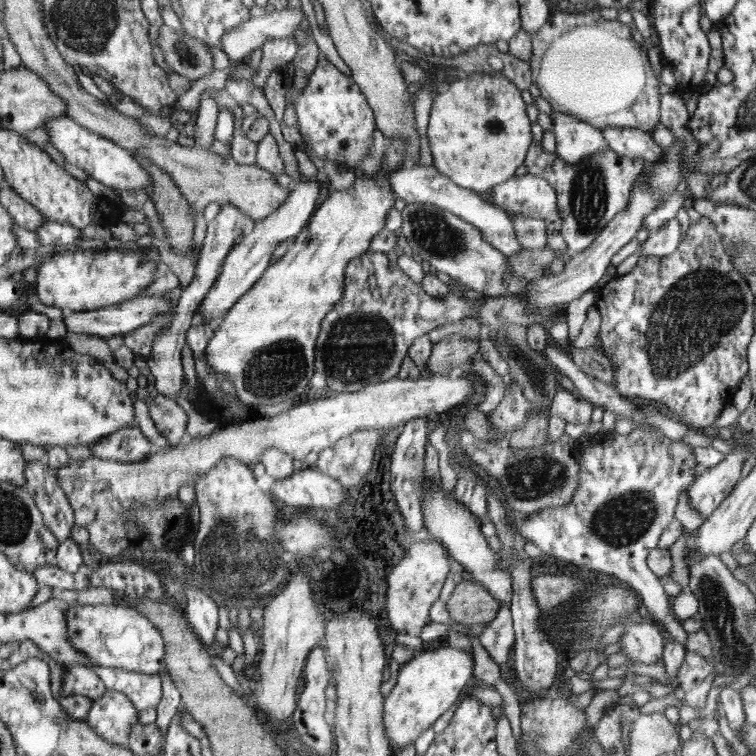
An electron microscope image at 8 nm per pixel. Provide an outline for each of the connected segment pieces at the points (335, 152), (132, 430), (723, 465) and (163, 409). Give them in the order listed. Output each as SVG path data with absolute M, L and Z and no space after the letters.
M320 55L302 91L298 94L287 91L285 98L286 104L294 106L298 118L296 127L308 142L308 150L314 158L334 160L353 172L360 168L360 162L368 158L368 152L372 152L377 123L368 98L351 76L340 72L334 64Z
M137 422L132 427L122 427L122 430L106 436L90 448L94 457L121 461L123 464L137 464L148 460L151 453L150 442L140 431Z
M734 439L729 440L733 442L733 450L737 450L733 453L725 455L725 460L720 462L717 466L712 466L703 473L699 473L699 476L695 478L695 481L687 489L688 500L690 500L690 506L698 510L698 514L708 518L716 507L730 495L730 491L736 486L736 483L742 479L742 466L744 459L746 459L747 452L742 442L735 441Z
M164 394L148 400L150 418L154 426L164 435L170 445L176 445L186 432L188 415L172 398Z

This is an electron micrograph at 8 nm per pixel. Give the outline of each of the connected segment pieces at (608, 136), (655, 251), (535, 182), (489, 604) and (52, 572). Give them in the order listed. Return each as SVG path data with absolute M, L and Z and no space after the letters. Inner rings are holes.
M602 127L602 134L606 144L619 157L630 159L644 159L644 164L658 163L658 159L666 153L660 145L652 139L651 133L628 127Z
M672 218L662 229L650 233L646 242L641 244L640 257L665 258L675 252L681 242L681 225L677 218Z
M530 174L515 177L493 189L488 196L492 205L508 214L544 220L549 234L561 230L563 221L554 188L544 179Z
M462 580L447 601L447 610L458 624L487 625L496 618L500 603L486 588L474 582Z
M44 564L33 572L38 584L50 586L55 591L86 590L88 588L88 575L85 570L69 573L57 565Z

